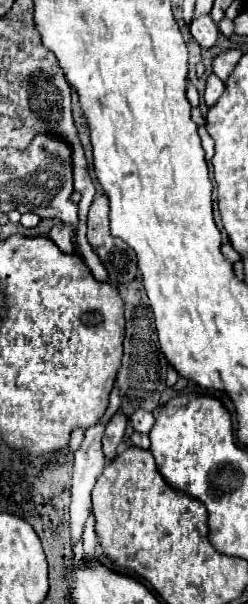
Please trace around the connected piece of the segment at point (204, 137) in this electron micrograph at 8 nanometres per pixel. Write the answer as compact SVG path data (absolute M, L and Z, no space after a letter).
M199 126L199 136L201 136L201 142L203 142L203 150L205 150L205 158L211 160L211 156L215 153L215 143L213 138L207 134L205 126Z

